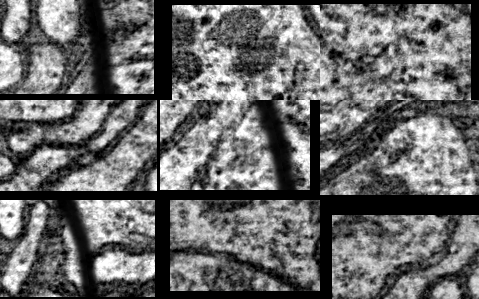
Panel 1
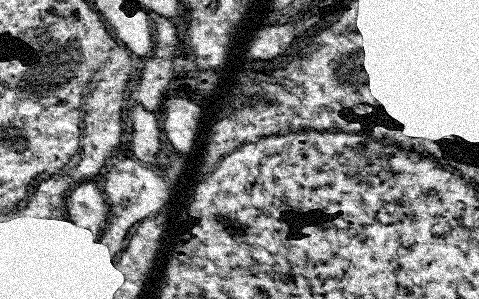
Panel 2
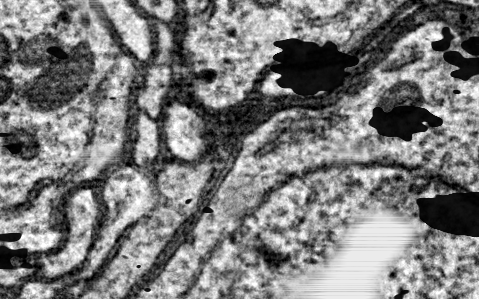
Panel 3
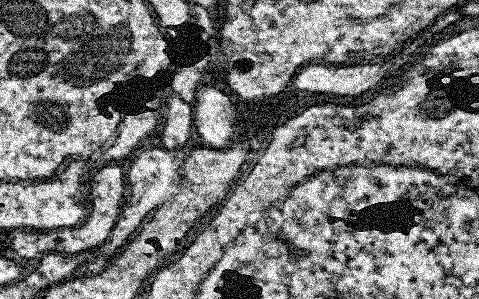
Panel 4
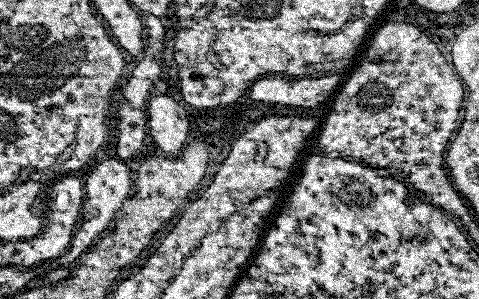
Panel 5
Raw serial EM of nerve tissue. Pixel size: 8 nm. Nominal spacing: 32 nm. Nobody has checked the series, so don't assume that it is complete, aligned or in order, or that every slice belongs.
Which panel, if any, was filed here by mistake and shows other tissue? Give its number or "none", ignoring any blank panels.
none

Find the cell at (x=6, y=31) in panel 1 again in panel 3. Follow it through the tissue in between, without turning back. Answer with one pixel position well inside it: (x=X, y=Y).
(x=148, y=133)

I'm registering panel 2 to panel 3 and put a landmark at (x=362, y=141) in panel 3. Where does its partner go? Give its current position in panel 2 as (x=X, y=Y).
(x=322, y=108)

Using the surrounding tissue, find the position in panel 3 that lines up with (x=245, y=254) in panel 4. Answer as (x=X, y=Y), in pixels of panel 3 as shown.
(x=223, y=264)

